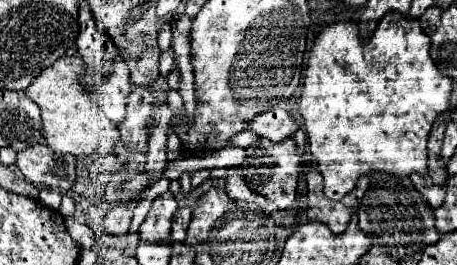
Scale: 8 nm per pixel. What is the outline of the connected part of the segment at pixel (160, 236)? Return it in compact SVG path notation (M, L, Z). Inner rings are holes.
M171 193L159 195L147 219L141 223L141 239L147 243L173 243L171 241L171 219L177 211L177 201Z

